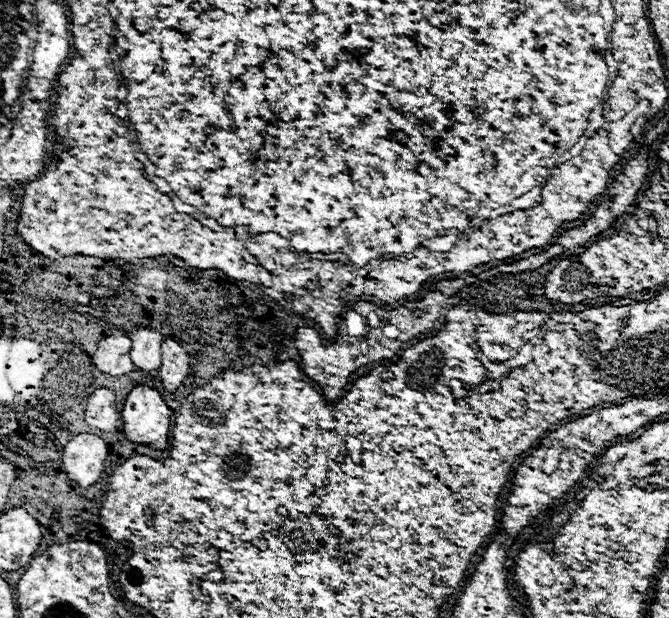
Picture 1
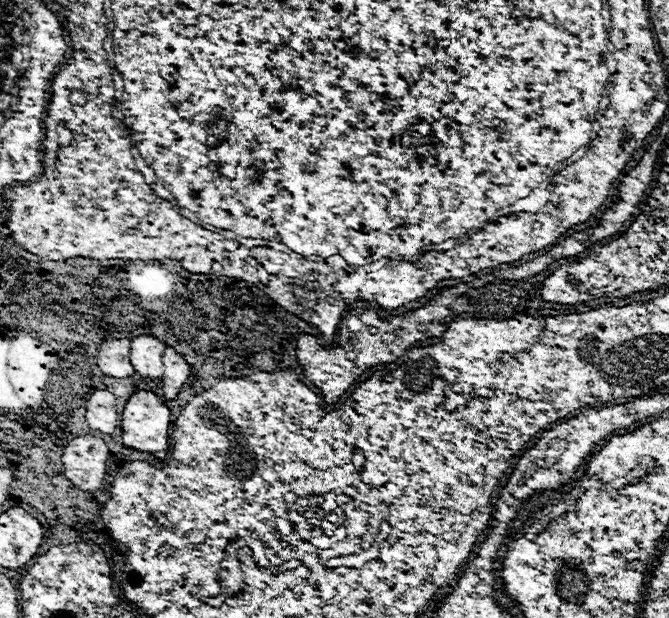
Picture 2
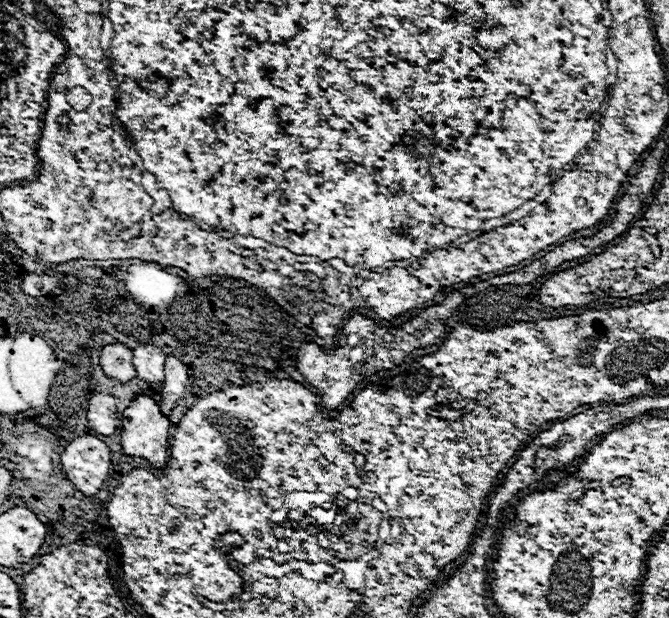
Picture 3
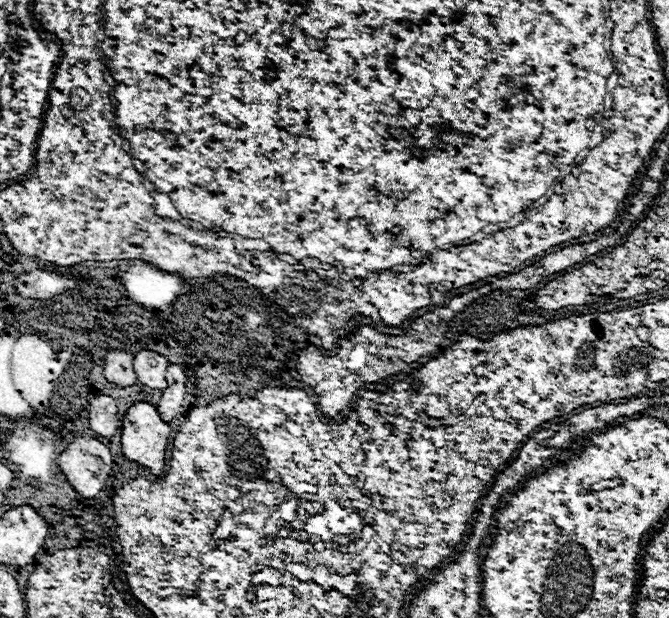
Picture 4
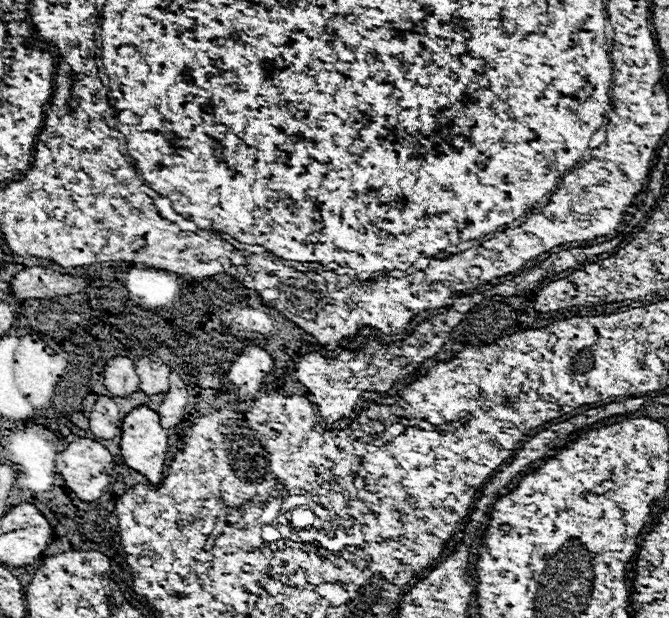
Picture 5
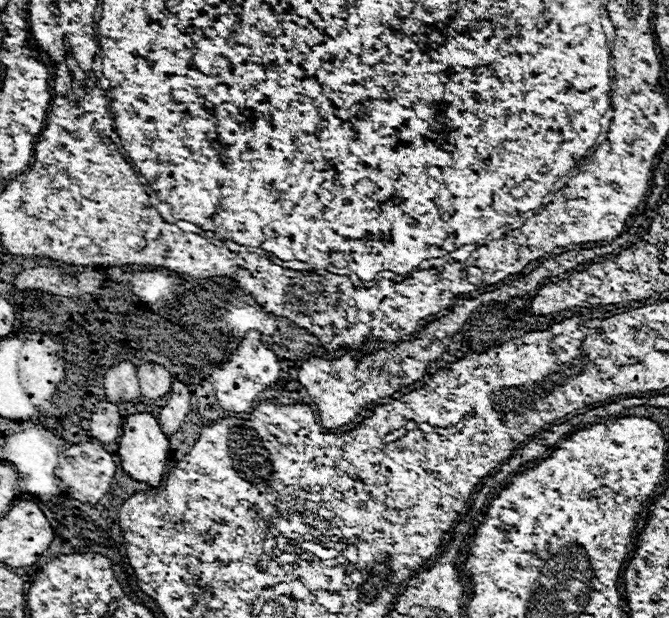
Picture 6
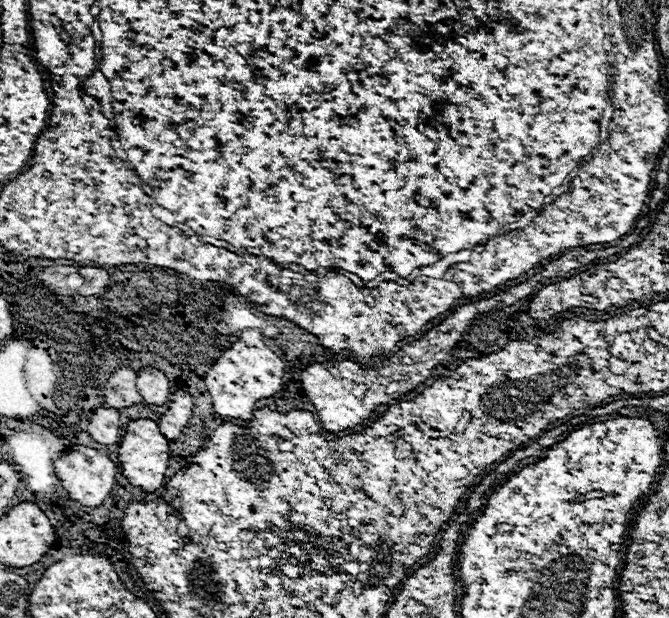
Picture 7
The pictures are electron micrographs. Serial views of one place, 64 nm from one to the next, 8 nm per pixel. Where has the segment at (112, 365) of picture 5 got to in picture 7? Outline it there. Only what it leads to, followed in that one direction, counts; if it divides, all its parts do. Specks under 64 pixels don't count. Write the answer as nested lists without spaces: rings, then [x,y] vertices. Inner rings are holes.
[[[128,366],[118,368],[106,382],[106,396],[128,396],[128,398],[106,398],[106,406],[122,410],[122,408],[130,408],[134,404],[142,404],[144,400],[138,394],[136,378],[138,378],[138,374],[132,368],[128,368]]]

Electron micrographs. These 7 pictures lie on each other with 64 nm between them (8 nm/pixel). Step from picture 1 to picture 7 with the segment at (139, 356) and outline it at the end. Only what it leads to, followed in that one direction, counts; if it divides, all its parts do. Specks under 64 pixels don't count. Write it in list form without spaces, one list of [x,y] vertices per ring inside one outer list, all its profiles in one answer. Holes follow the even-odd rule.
[[[144,368],[138,372],[138,392],[142,394],[146,404],[164,406],[168,402],[168,396],[172,394],[172,386],[160,370]]]

